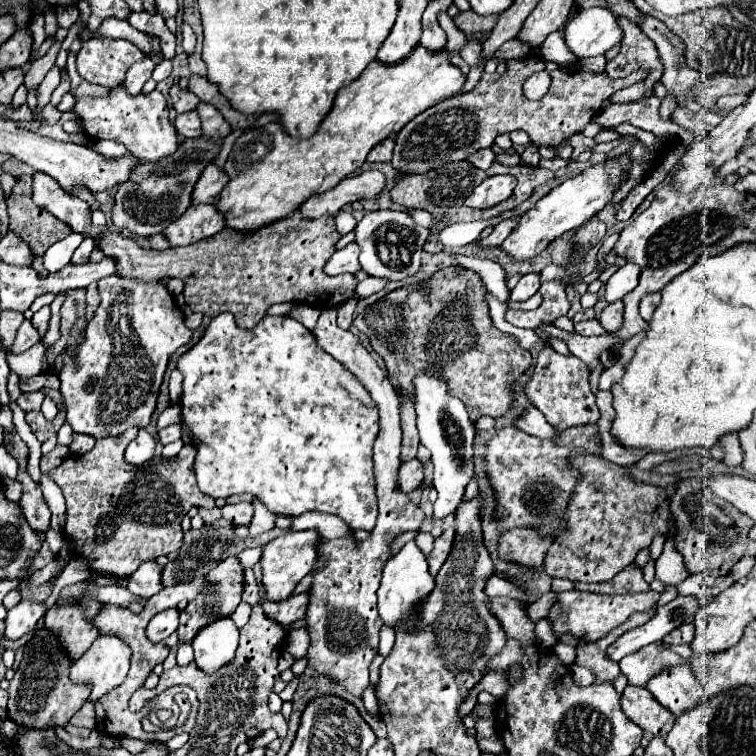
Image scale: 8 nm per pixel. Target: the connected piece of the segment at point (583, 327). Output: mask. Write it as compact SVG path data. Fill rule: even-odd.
M590 319L590 321L576 323L576 333L580 333L580 335L604 335L606 329L596 319Z

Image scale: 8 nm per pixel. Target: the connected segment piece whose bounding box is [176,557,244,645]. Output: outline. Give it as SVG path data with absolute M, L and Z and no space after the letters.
M228 557L224 559L220 565L216 565L216 569L212 569L208 575L206 575L206 581L210 583L210 587L206 591L202 591L196 599L192 599L186 609L180 613L180 627L178 627L178 645L182 643L190 643L196 633L200 629L204 629L206 625L218 621L218 619L224 619L224 617L230 617L234 613L234 609L238 607L238 603L242 601L242 589L244 589L244 571L242 571L242 565L236 557Z

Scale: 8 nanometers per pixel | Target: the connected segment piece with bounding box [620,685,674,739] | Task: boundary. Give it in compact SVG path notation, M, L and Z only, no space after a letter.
M628 685L620 695L622 711L630 721L642 727L642 731L652 733L654 737L666 737L668 729L674 725L674 715L668 713L654 697L646 691L646 687Z

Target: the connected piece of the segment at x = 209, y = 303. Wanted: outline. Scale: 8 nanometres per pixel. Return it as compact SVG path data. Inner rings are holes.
M34 175L32 199L36 205L64 221L74 233L92 237L94 241L100 239L98 249L116 261L114 275L136 281L160 281L166 275L180 277L184 281L186 303L194 313L210 315L210 309L212 313L230 311L240 329L252 329L274 303L298 301L320 309L342 305L346 299L354 297L354 287L358 283L350 273L338 276L324 273L324 265L336 251L336 241L340 239L332 215L308 219L296 213L294 217L276 221L256 233L242 235L232 229L222 229L204 241L180 249L152 251L138 247L136 241L110 231L110 227L94 227L90 221L90 205L76 195L66 193L50 175Z

